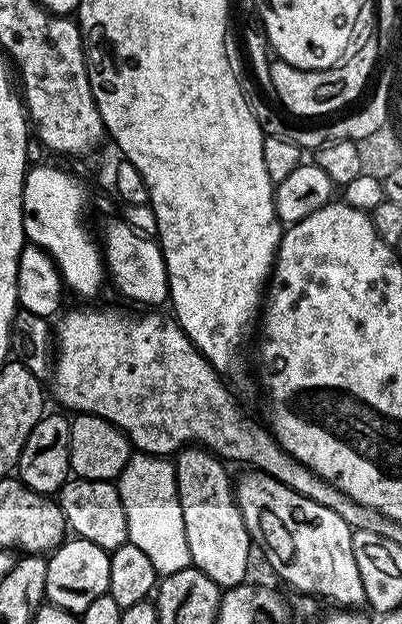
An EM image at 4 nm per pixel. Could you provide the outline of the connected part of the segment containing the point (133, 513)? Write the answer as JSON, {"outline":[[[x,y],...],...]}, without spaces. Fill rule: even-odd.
{"outline":[[[134,451],[115,483],[119,498],[123,498],[123,510],[127,513],[129,543],[139,546],[139,550],[147,554],[151,566],[155,566],[161,576],[190,567],[193,559],[191,550],[187,550],[187,534],[183,530],[183,506],[179,506],[174,461]]]}

